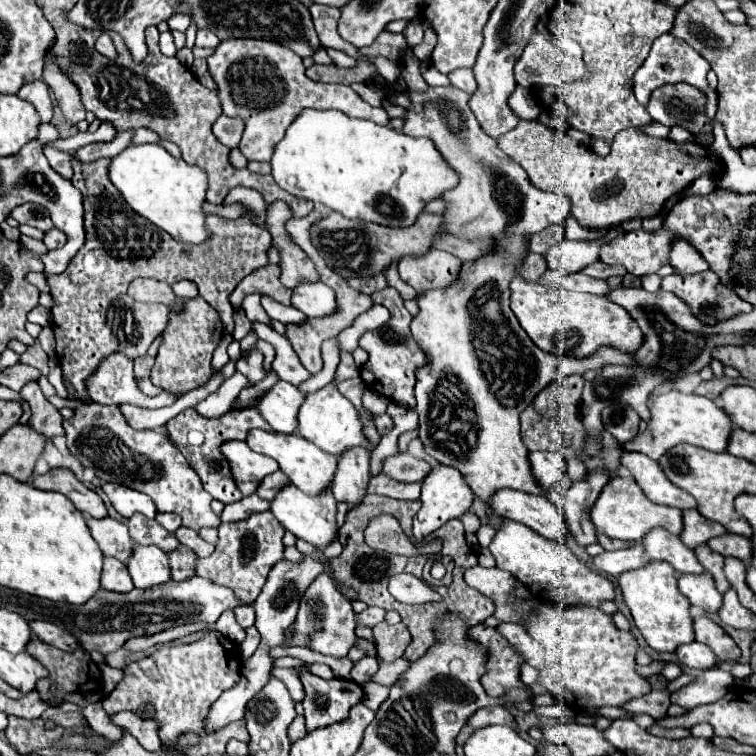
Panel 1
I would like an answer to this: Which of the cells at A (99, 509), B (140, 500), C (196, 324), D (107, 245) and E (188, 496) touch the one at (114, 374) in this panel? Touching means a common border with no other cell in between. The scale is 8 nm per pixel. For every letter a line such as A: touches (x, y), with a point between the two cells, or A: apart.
A: apart
B: apart
C: touches (169, 393)
D: touches (100, 363)
E: touches (135, 404)

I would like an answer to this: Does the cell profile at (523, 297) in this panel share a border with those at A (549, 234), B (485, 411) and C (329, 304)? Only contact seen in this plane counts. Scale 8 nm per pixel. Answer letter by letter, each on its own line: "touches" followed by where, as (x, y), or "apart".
A: apart
B: touches (520, 323)
C: apart

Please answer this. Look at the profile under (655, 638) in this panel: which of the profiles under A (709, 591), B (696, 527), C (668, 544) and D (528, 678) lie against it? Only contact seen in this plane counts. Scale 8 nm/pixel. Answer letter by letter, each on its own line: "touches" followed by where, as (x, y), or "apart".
A: touches (680, 589)
B: apart
C: touches (668, 564)
D: apart

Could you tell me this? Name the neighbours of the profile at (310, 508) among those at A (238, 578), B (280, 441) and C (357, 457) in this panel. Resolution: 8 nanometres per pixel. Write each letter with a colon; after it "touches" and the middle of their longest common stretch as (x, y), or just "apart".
A: touches (277, 520)
B: touches (306, 493)
C: touches (333, 496)

